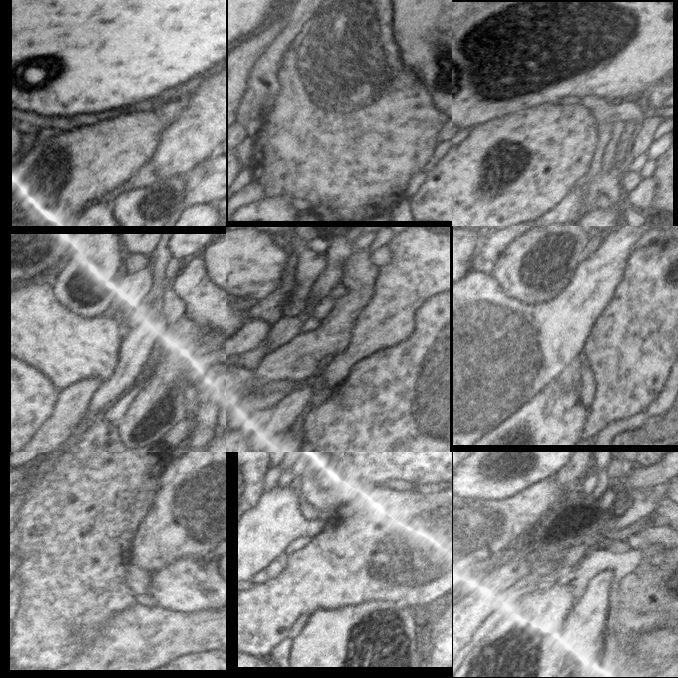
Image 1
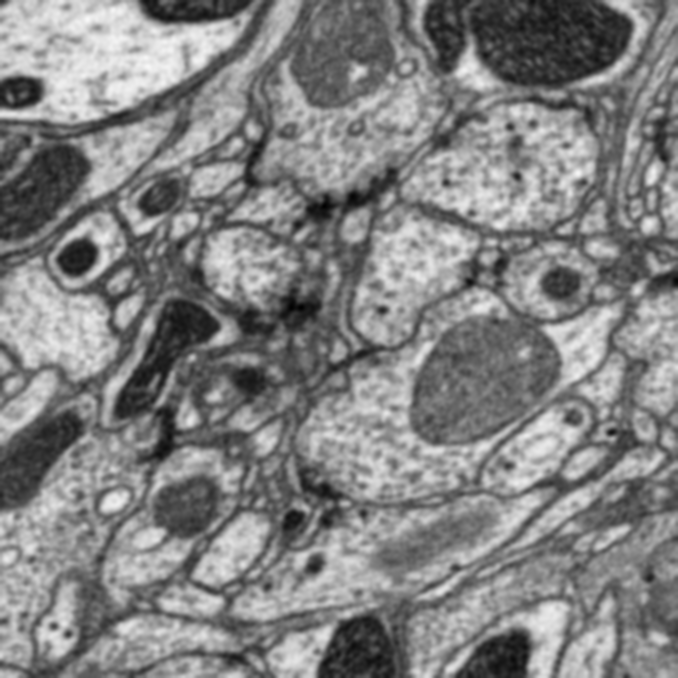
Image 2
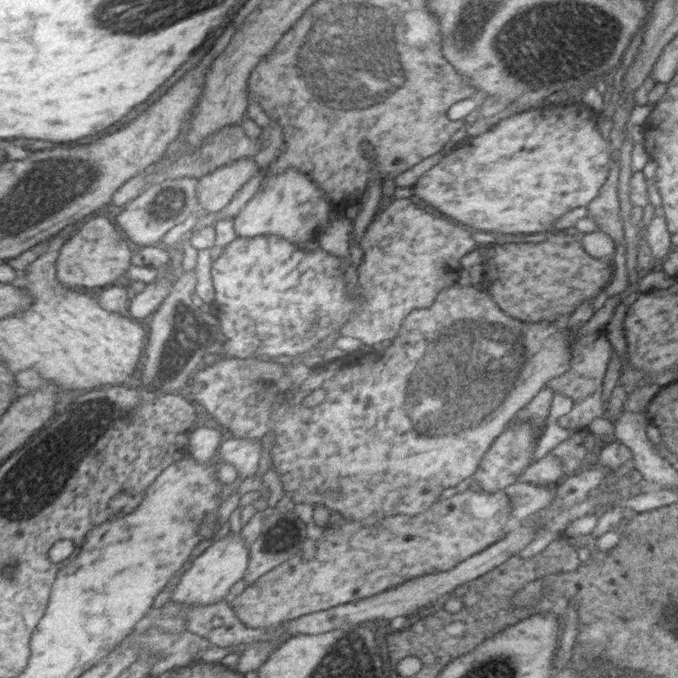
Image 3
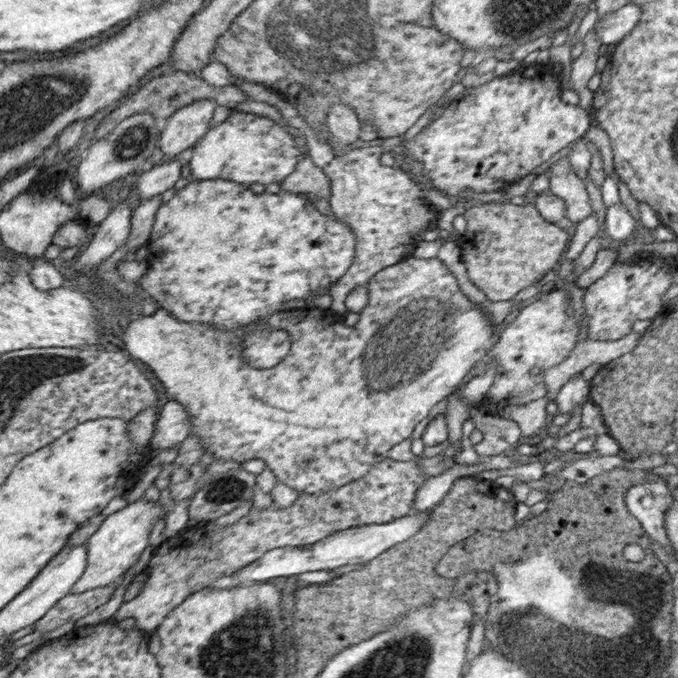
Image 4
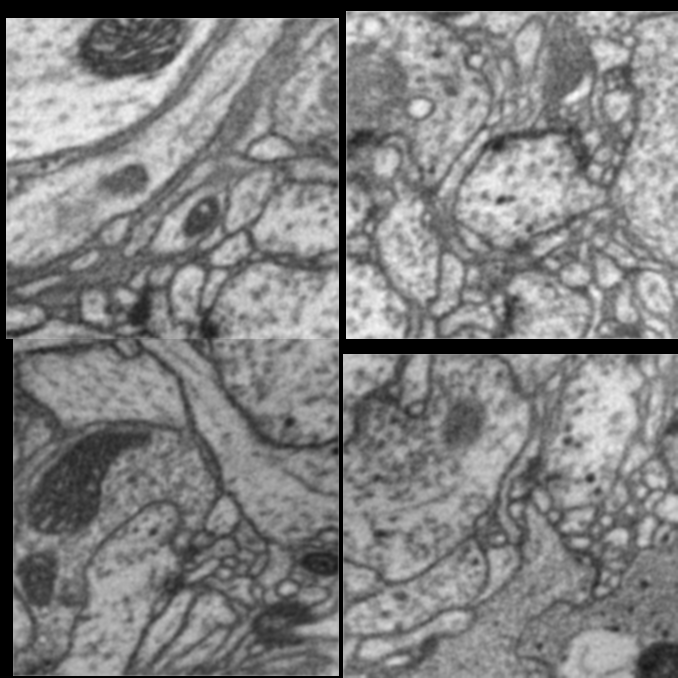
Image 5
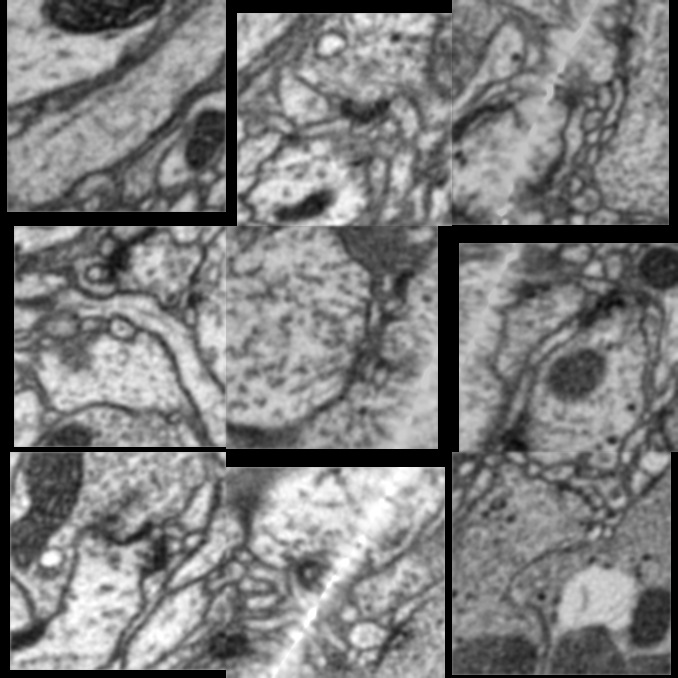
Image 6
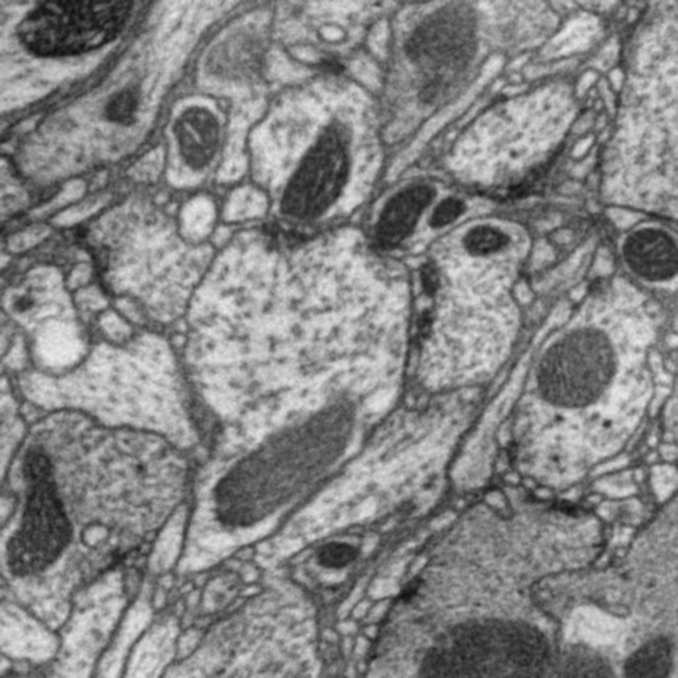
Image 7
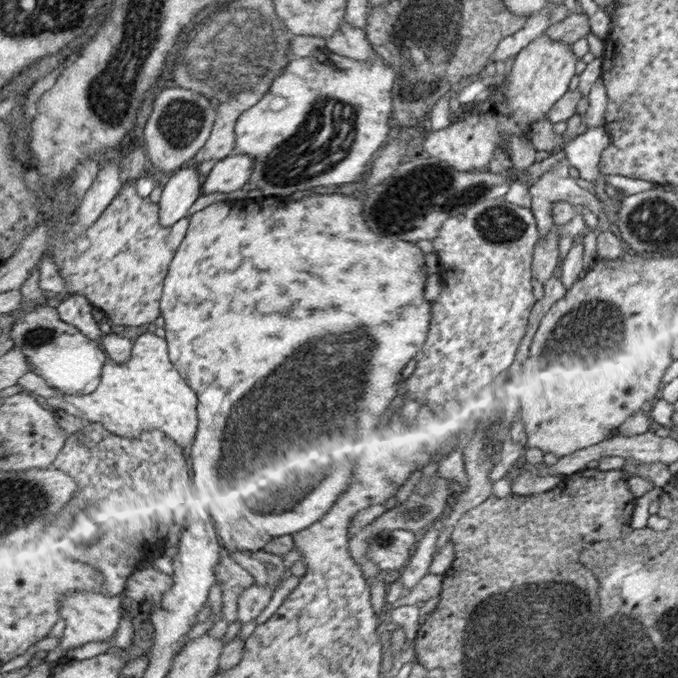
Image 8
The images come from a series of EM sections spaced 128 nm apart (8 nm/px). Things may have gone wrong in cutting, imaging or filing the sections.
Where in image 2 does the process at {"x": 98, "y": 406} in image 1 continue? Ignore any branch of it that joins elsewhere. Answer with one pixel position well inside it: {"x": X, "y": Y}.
{"x": 127, "y": 311}

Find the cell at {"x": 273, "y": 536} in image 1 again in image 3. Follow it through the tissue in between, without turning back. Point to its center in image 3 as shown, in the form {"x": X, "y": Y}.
{"x": 208, "y": 577}

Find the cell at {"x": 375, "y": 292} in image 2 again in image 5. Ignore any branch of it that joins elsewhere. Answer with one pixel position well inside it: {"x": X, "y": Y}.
{"x": 410, "y": 255}

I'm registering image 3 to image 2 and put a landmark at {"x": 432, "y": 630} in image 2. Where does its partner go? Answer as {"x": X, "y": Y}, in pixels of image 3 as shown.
{"x": 426, "y": 637}

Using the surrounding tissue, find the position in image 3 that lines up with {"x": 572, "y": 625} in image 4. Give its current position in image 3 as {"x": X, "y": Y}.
{"x": 644, "y": 666}

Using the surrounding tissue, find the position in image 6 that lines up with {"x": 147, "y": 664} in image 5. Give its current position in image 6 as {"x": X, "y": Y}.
{"x": 137, "y": 642}

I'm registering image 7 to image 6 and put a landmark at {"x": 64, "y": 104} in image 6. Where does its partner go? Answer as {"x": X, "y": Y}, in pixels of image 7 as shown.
{"x": 53, "y": 120}

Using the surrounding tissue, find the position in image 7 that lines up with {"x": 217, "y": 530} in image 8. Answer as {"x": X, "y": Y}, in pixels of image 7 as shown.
{"x": 183, "y": 542}

